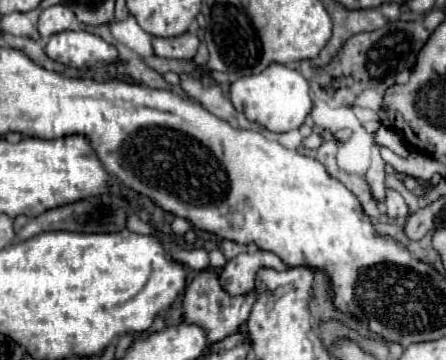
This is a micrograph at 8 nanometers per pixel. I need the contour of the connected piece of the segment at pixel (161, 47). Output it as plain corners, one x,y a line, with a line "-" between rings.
185,32
183,36
177,38
153,38
153,50
161,58
175,58
175,60
193,60
197,54
199,40
195,34

